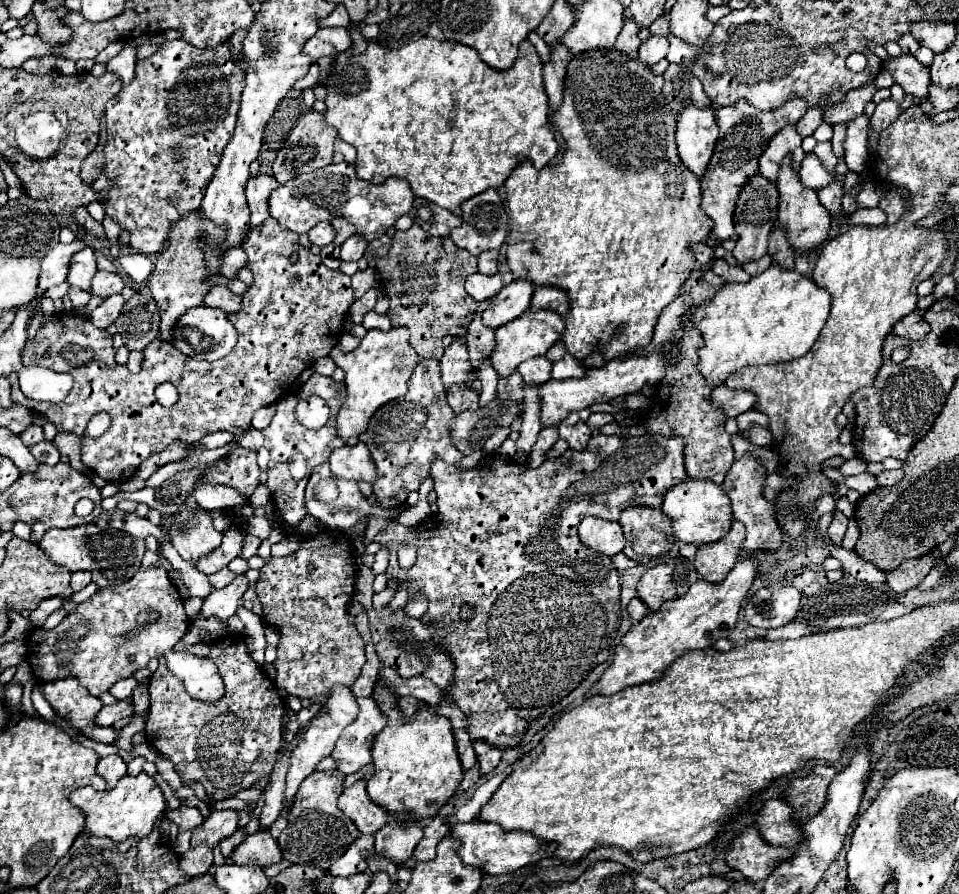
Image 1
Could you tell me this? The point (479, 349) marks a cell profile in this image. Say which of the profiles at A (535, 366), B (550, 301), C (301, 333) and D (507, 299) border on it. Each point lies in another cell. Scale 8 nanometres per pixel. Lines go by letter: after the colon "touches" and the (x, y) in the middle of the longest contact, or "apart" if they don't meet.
A: apart
B: apart
C: apart
D: touches (484, 324)

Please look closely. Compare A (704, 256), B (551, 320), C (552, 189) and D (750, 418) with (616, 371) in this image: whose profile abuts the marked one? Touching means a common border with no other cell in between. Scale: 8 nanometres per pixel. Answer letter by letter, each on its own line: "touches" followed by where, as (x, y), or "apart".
A: apart
B: apart
C: touches (618, 357)
D: apart

